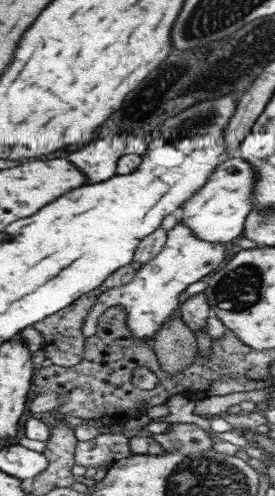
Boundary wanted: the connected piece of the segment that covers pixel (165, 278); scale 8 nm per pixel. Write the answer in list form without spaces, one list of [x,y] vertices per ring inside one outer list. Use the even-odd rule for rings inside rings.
[[[177,222],[166,232],[166,239],[153,259],[136,266],[133,279],[127,284],[119,287],[107,289],[95,297],[93,305],[85,313],[83,325],[81,325],[81,335],[91,337],[96,332],[97,318],[103,311],[113,306],[121,306],[125,312],[125,324],[129,328],[130,336],[137,343],[145,343],[152,340],[159,331],[159,327],[173,316],[178,310],[179,294],[193,282],[205,279],[206,275],[213,270],[221,260],[227,250],[227,244],[217,244],[199,240],[193,236],[193,232],[183,224]]]

